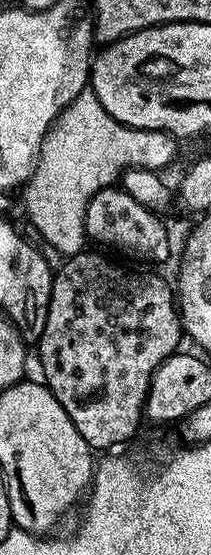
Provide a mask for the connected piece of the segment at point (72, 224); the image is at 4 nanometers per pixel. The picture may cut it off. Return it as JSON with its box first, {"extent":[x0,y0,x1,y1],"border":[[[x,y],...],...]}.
{"extent":[22,90,177,257],"border":[[[85,90],[70,102],[60,113],[52,129],[40,147],[40,156],[36,159],[36,168],[32,171],[26,187],[22,192],[22,204],[28,211],[28,220],[40,231],[41,236],[54,248],[61,252],[61,257],[77,256],[85,251],[86,206],[94,194],[103,188],[111,188],[130,168],[145,168],[151,172],[160,172],[172,160],[176,152],[177,137],[169,132],[146,130],[145,128],[127,128],[107,112],[101,104],[96,103],[96,93]]]}

